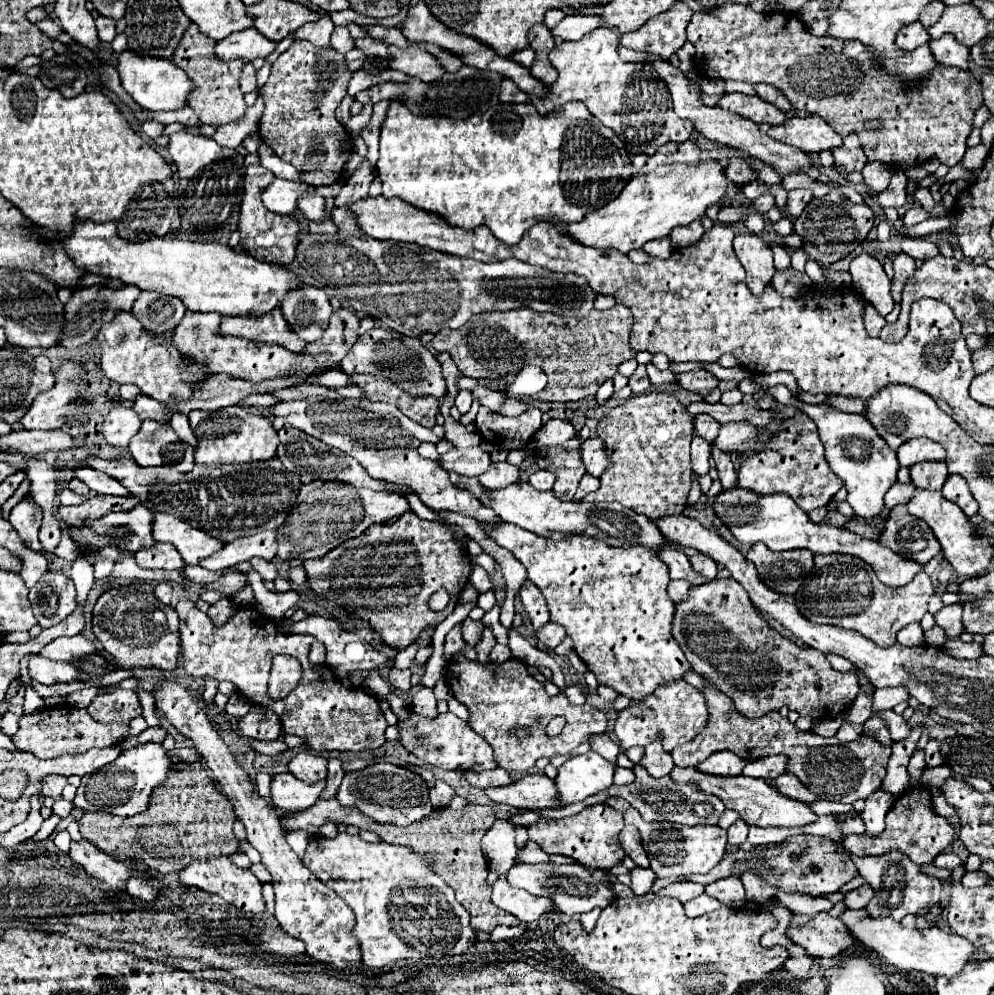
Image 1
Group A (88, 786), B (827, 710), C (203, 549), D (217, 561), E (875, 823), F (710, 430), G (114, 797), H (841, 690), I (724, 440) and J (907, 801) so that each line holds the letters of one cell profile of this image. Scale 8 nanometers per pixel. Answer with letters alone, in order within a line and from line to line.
A G
B H
C
D
E
F
I
J

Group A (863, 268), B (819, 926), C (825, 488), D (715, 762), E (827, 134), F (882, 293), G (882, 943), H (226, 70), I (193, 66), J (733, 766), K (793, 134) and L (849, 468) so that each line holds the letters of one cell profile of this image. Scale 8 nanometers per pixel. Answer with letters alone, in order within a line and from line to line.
A F
B
C
D J
E K
G
H I
L

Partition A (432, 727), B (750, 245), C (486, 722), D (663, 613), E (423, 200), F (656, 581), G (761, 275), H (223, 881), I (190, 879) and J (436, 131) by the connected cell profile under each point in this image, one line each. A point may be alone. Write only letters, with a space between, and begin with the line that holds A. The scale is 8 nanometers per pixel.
A
B G
C
D F
E J
H I

